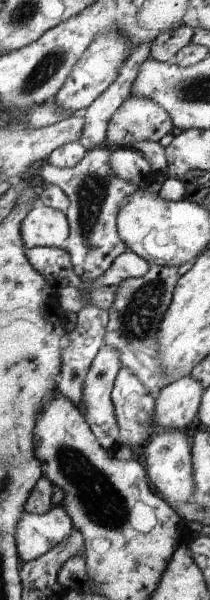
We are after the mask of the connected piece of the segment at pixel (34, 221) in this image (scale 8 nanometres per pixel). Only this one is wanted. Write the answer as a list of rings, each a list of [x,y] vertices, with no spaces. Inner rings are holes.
[[[36,205],[21,225],[21,237],[26,248],[37,246],[65,247],[71,226],[66,212],[50,205]]]

